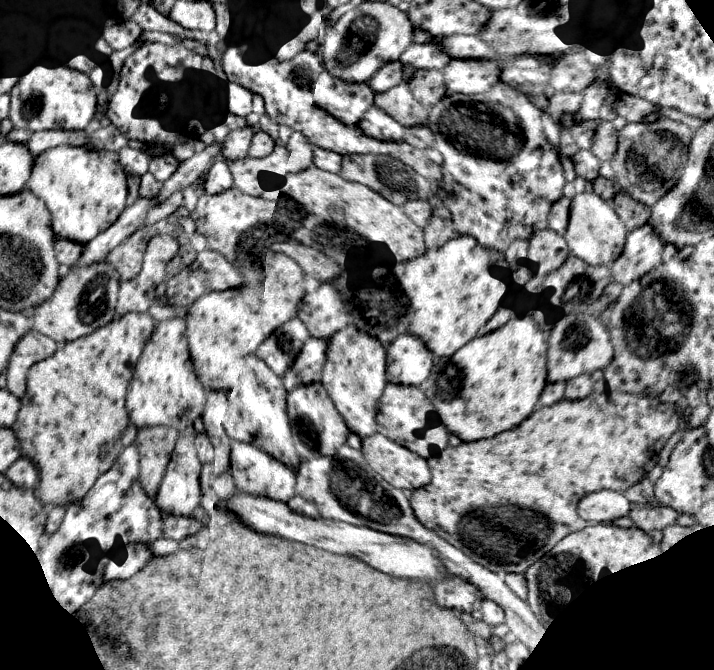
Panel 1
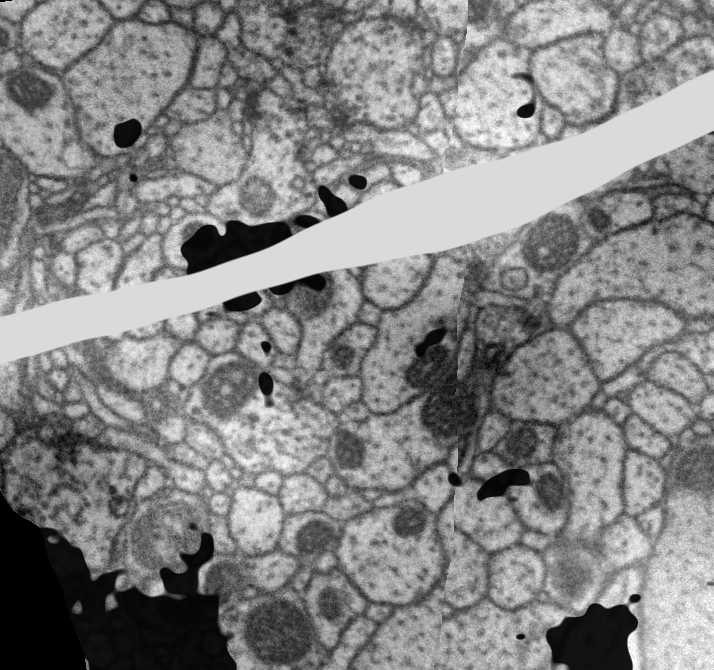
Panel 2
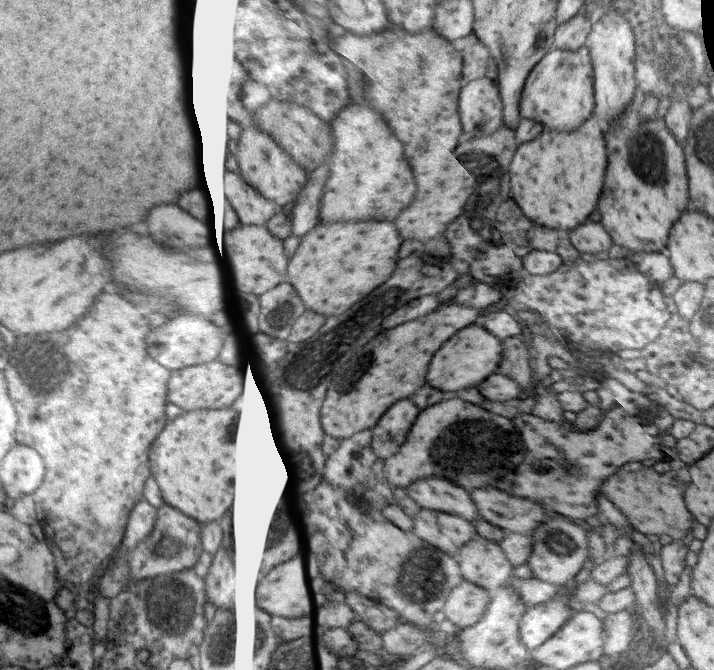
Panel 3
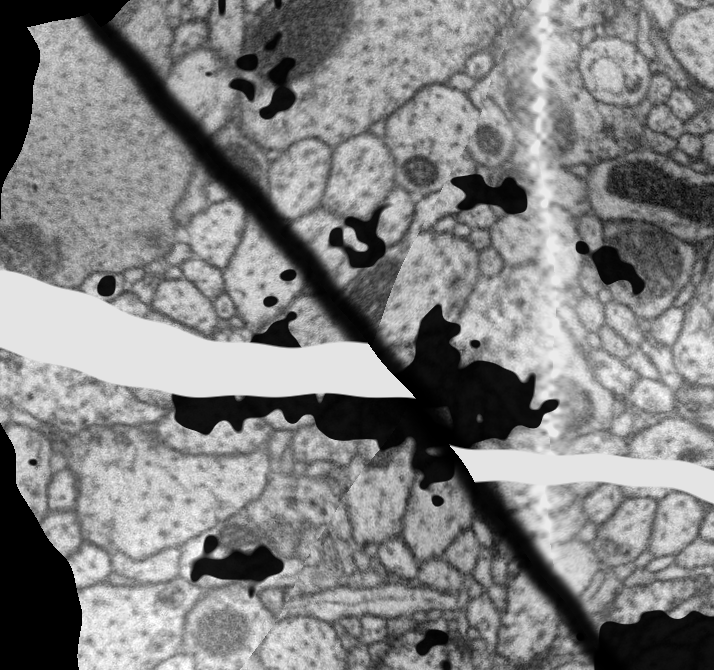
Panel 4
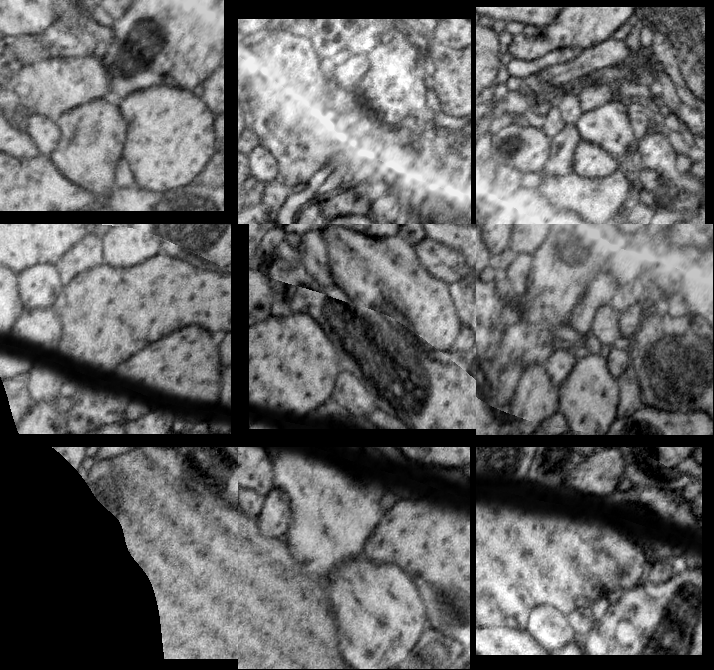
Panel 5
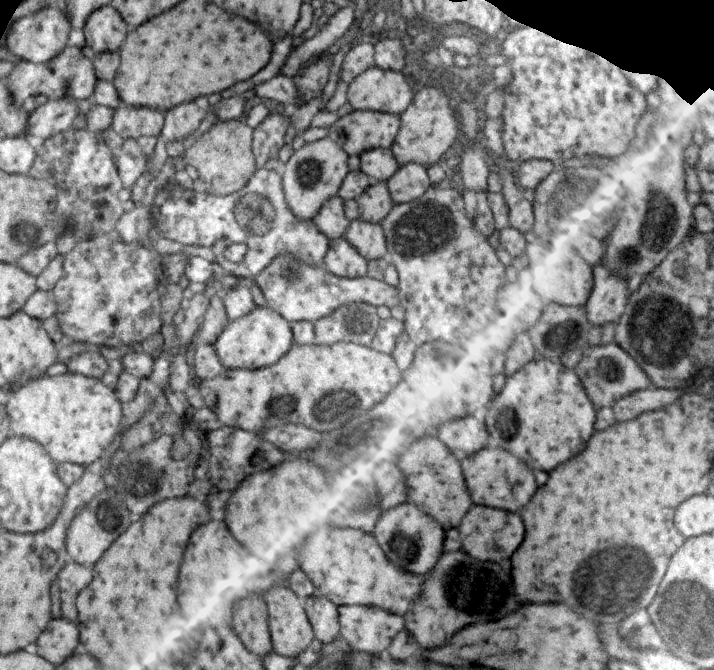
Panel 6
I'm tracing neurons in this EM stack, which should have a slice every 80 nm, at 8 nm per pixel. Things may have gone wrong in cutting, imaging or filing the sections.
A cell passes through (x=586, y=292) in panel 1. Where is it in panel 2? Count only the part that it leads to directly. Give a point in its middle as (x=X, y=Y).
(x=305, y=533)

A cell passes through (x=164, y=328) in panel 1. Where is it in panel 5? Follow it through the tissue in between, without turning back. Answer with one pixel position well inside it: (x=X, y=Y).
(x=182, y=370)

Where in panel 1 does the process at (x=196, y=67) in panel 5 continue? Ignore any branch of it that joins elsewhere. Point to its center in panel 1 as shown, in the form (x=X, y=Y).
(x=50, y=95)

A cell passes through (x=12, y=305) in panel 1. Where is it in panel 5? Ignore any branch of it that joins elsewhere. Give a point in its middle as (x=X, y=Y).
(x=93, y=137)

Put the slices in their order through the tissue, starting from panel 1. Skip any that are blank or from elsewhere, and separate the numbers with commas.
1, 4, 6, 2, 3, 5

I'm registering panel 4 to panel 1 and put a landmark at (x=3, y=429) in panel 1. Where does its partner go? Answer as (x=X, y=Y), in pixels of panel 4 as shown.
(x=75, y=548)

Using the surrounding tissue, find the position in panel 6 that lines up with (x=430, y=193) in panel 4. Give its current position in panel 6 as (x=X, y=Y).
(x=484, y=406)

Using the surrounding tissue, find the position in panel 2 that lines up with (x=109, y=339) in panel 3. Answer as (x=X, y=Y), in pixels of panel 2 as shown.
(x=531, y=636)

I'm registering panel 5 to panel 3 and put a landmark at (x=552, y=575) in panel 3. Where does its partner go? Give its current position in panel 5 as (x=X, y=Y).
(x=541, y=151)

